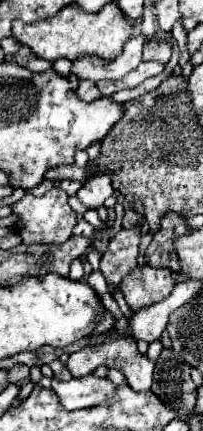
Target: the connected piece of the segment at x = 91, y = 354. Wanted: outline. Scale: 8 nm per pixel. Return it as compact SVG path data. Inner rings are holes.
M107 337L101 345L87 345L85 349L81 349L77 353L71 353L69 355L69 361L67 361L67 367L69 367L69 371L71 371L73 377L85 377L85 375L93 373L99 365L107 365L107 367L119 369L127 377L127 383L134 391L150 390L153 383L155 363L149 360L148 357L145 357L145 355L139 355L137 353L135 339Z

